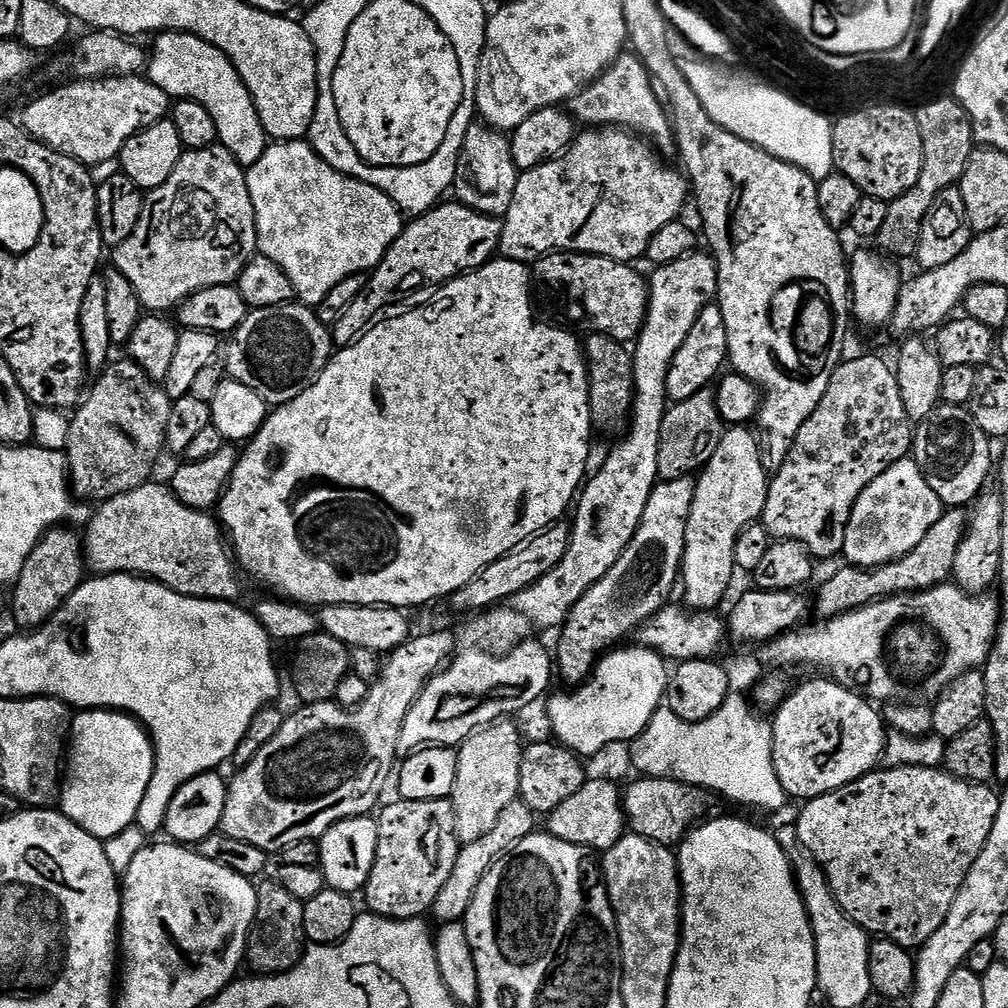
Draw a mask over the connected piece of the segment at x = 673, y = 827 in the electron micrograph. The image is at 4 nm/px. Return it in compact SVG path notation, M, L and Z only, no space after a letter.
M653 776L636 778L628 789L623 789L622 799L624 818L631 835L658 842L667 848L679 845L680 841L709 815L709 793L680 780L659 780Z

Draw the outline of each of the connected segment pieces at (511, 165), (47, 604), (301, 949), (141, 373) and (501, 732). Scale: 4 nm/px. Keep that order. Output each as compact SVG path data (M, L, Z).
M474 122L470 130L466 130L466 142L462 142L458 158L456 177L452 183L454 196L456 192L455 199L483 216L502 218L510 210L517 175L518 169L512 157L511 139L488 124Z
M57 526L34 546L22 574L14 581L12 592L12 616L17 629L38 630L77 590L86 579L86 564L82 559L82 540L65 526Z
M265 879L256 890L256 920L252 923L252 929L248 931L248 951L246 953L247 967L252 967L256 974L279 974L289 972L300 961L306 951L304 939L304 927L302 926L302 914L304 913L304 901L294 898L290 890L275 884L273 880Z
M127 358L115 360L97 375L101 376L97 378L92 393L90 388L71 417L70 438L66 449L68 482L71 491L84 502L103 502L149 483L153 479L152 471L156 468L156 459L160 452L165 451L166 422L170 422L172 399L165 394L157 381L148 377L142 366Z
M505 718L485 724L458 745L458 774L450 799L456 815L456 839L461 845L488 834L502 810L520 795L520 758L524 755L525 745L520 744L520 732L512 723L511 719Z

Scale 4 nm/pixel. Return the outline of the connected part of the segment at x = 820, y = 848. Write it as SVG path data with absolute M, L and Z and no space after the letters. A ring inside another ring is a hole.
M884 766L879 770L867 772L862 778L858 778L838 790L827 792L807 801L801 807L804 809L801 810L800 817L795 817L794 823L802 846L806 846L806 850L822 866L822 870L830 882L830 890L845 914L865 932L875 934L885 940L893 940L904 948L912 950L924 944L934 934L934 930L938 930L938 926L942 926L942 922L946 920L946 914L950 914L950 906L954 902L962 882L966 882L966 874L970 874L970 866L974 866L978 854L982 854L982 850L990 838L990 830L994 830L1001 793L988 787L992 786L984 782L961 780L959 776L952 775L951 772L940 766L936 768L888 768Z

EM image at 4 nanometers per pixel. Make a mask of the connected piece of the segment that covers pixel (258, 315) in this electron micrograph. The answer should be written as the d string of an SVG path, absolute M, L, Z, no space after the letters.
M293 302L253 308L231 333L226 344L229 377L250 386L269 406L279 406L298 398L322 374L334 355L329 325L323 324L307 304Z

